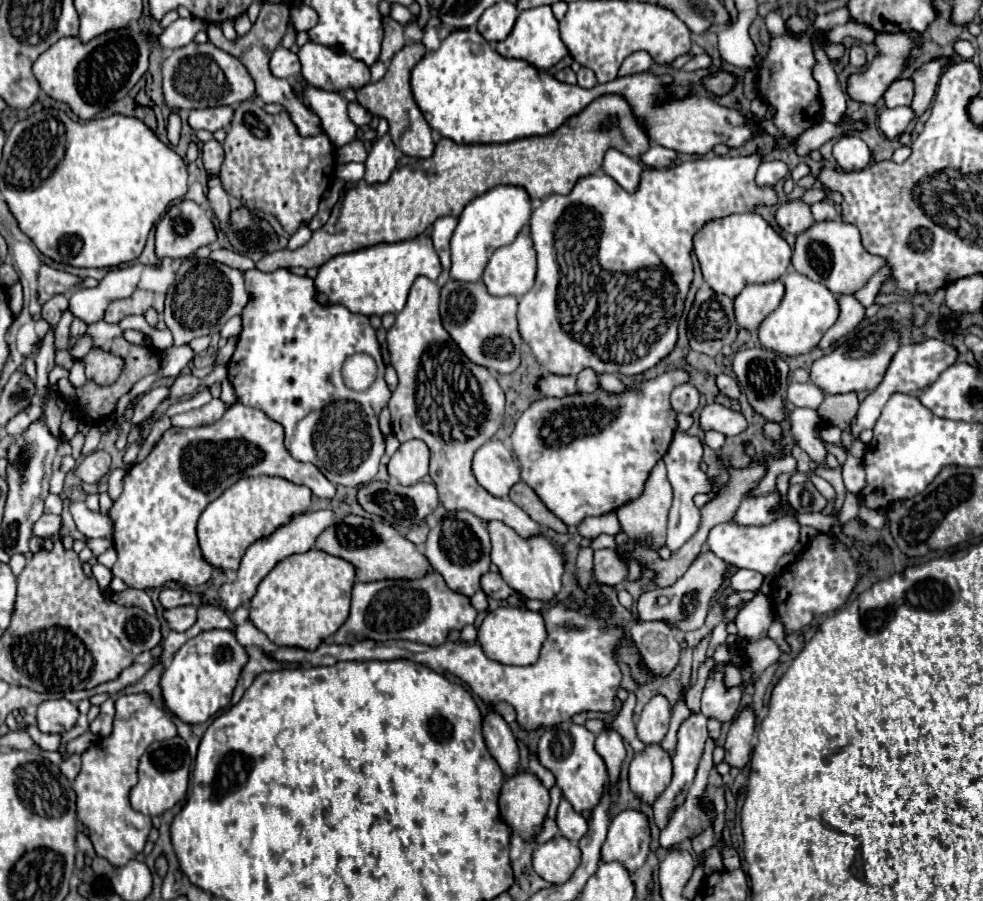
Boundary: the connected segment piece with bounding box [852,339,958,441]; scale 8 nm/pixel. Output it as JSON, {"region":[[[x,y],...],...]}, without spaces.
{"region":[[[930,339],[930,341],[924,341],[920,345],[902,345],[898,349],[898,353],[894,355],[886,375],[884,375],[884,381],[876,387],[876,391],[872,391],[862,403],[860,403],[860,411],[858,411],[858,417],[856,417],[856,423],[852,425],[852,439],[858,441],[860,439],[860,433],[864,429],[872,429],[886,405],[886,401],[894,395],[894,393],[912,393],[912,391],[920,391],[928,385],[932,385],[932,381],[936,381],[936,377],[940,377],[940,373],[944,369],[948,369],[958,357],[958,351],[944,343],[944,341],[938,341],[938,339]]]}

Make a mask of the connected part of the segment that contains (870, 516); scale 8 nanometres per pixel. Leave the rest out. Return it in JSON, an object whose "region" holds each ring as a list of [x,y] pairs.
{"region":[[[858,499],[858,515],[860,515],[870,527],[876,527],[876,529],[886,523],[886,517],[884,517],[882,513],[876,513],[876,511],[868,509],[860,499]]]}

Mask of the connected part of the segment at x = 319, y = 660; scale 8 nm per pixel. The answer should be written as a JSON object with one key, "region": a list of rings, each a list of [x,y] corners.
{"region":[[[558,603],[552,609],[544,611],[542,615],[546,621],[548,639],[542,645],[540,659],[528,667],[502,665],[498,661],[488,659],[478,641],[474,641],[474,643],[452,643],[452,641],[448,641],[440,647],[428,647],[428,645],[412,643],[412,641],[382,641],[382,643],[378,643],[378,641],[366,639],[366,641],[360,641],[356,645],[336,645],[332,641],[324,641],[316,651],[306,651],[306,649],[298,649],[298,647],[274,647],[268,653],[268,657],[276,659],[278,663],[294,663],[300,667],[336,665],[338,661],[368,661],[368,659],[410,659],[416,663],[424,663],[430,669],[434,669],[436,673],[448,671],[448,673],[456,675],[458,679],[468,683],[470,689],[486,703],[500,703],[500,701],[510,703],[518,713],[520,727],[524,727],[526,731],[538,729],[542,725],[550,725],[550,727],[558,725],[562,721],[568,721],[574,713],[580,713],[580,711],[594,711],[594,713],[614,711],[614,699],[616,699],[620,677],[622,677],[622,673],[616,665],[616,659],[614,659],[614,647],[622,639],[622,631],[618,631],[618,629],[604,631],[602,621],[590,619],[588,613],[584,613],[584,611],[570,611],[566,607],[566,603]]]}

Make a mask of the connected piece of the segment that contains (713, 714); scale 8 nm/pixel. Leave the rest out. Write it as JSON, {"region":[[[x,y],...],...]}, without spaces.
{"region":[[[714,673],[714,677],[708,679],[704,693],[702,693],[702,713],[708,719],[716,719],[720,723],[734,721],[740,705],[742,691],[740,687],[726,689],[722,683],[722,673]]]}

